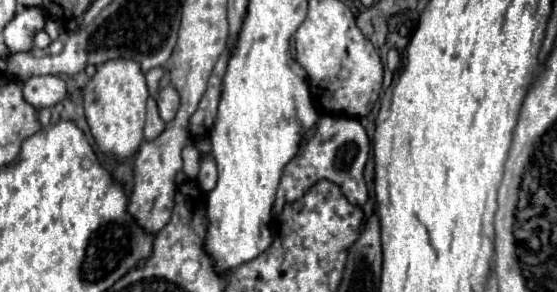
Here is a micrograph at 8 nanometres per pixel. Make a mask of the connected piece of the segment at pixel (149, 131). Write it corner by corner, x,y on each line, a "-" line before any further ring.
150,97
148,99
148,115
146,115
146,127
144,127
144,137
150,141
154,137
158,137
164,129
164,121
158,115
158,107
156,101

